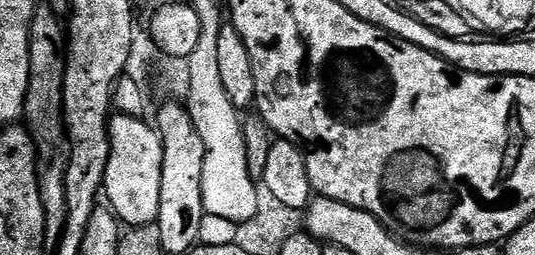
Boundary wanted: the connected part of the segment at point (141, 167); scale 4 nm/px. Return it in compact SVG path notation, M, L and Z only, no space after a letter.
M112 114L107 124L107 135L111 139L111 151L107 157L107 168L102 190L110 210L115 212L120 224L127 227L146 227L159 218L161 205L161 157L163 142L158 130L142 118Z

